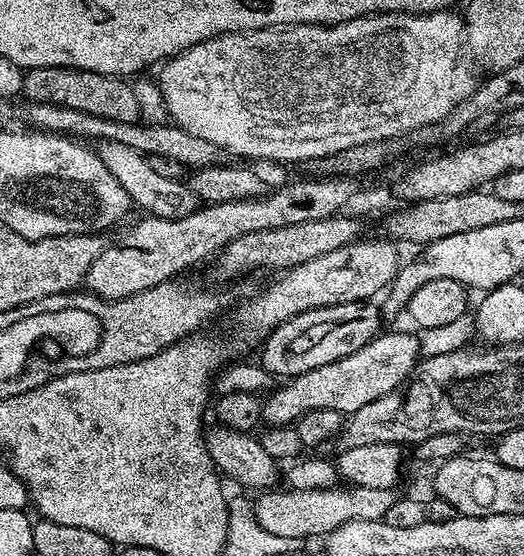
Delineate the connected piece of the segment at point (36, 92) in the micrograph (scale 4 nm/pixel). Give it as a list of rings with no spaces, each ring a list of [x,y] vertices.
[[[32,68],[23,75],[21,95],[32,104],[55,104],[68,110],[84,110],[112,122],[139,123],[140,107],[133,87],[123,77],[85,72],[79,68]]]

